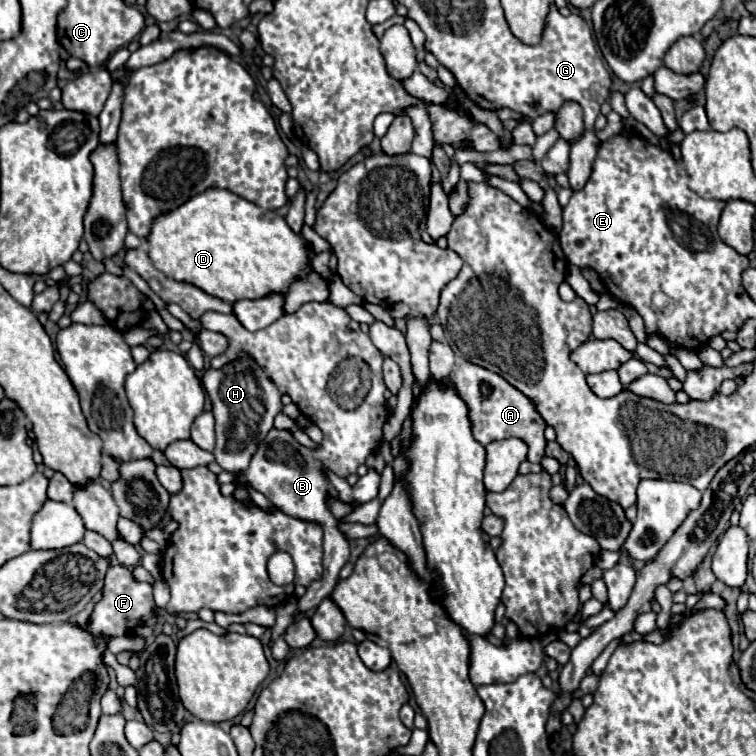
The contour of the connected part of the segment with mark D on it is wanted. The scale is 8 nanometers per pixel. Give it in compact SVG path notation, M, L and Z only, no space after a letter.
M207 188L175 210L159 214L147 236L147 254L155 268L169 278L193 284L231 304L269 292L285 292L289 280L297 272L305 272L305 256L309 256L301 236L277 212L261 210L221 188Z

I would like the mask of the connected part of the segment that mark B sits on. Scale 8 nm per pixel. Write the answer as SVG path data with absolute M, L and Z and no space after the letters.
M273 428L269 432L269 436L263 440L261 448L255 452L249 468L245 470L245 478L255 490L265 494L269 498L269 502L273 506L277 506L281 512L285 512L289 516L303 518L303 520L313 520L325 528L325 540L323 540L325 576L321 580L313 582L307 588L305 596L299 598L295 616L305 614L309 610L315 610L321 604L321 600L333 592L333 588L337 584L339 570L349 560L349 542L343 536L343 532L337 528L337 520L333 518L333 514L329 512L329 508L325 504L325 494L329 490L329 482L321 472L321 462L317 458L313 458L313 452L309 448L301 446L289 430L275 430Z

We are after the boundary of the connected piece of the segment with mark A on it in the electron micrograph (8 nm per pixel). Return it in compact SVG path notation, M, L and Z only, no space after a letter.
M471 362L461 364L451 374L451 382L455 384L457 392L461 392L461 396L465 396L465 402L469 404L469 418L473 420L473 436L477 442L487 446L493 440L517 436L517 438L525 440L529 446L527 460L541 462L541 458L545 456L545 444L547 444L547 440L543 436L547 424L529 396L519 392L515 386L511 386L499 374L489 372L489 370L477 366L477 364L471 364Z

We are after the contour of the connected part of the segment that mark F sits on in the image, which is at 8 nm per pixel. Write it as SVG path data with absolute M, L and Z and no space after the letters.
M110 565L105 576L105 588L103 588L103 598L97 602L97 606L93 608L91 616L89 616L89 628L93 634L103 634L103 636L125 636L131 634L133 628L139 622L145 622L137 634L141 638L147 638L153 628L157 618L151 614L151 610L155 608L153 602L153 586L149 582L135 582L131 570L123 565Z

